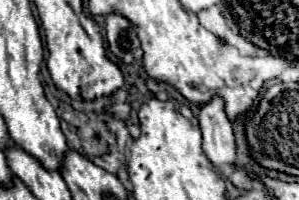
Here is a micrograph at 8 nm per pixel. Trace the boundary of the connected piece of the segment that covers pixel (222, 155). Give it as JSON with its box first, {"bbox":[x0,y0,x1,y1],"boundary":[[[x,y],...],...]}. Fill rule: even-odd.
{"bbox":[199,96,235,166],"boundary":[[[213,96],[207,104],[199,108],[199,126],[207,158],[215,166],[233,164],[235,162],[233,124],[225,114],[225,104],[221,96]]]}

